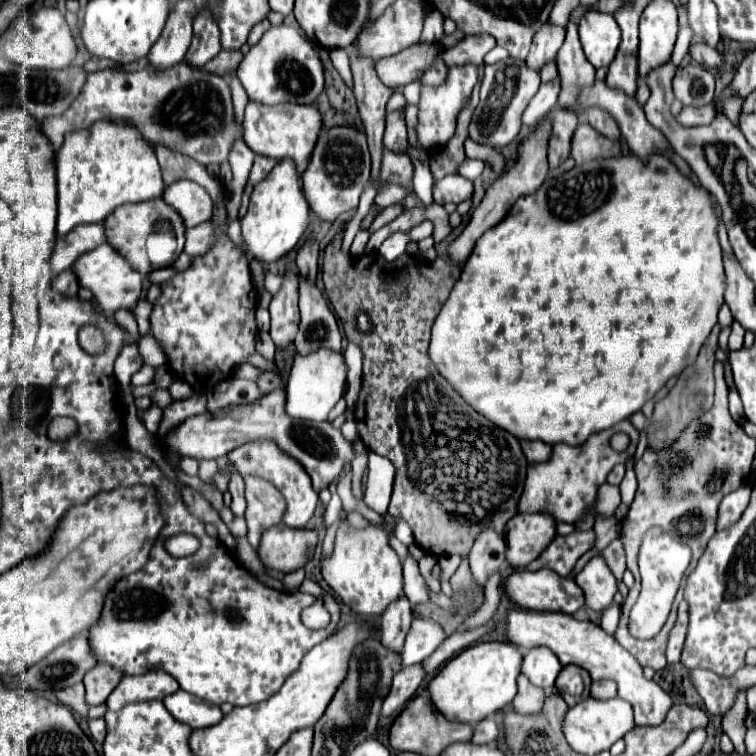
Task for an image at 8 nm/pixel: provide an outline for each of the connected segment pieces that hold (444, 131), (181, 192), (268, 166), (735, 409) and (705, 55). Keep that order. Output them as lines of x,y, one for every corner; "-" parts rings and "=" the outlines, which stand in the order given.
461,65
461,67
449,67
449,77
445,85
439,87
423,87
421,89
421,101
419,101
419,123
417,123
417,135
423,149
431,147
445,147
447,141
455,135
455,121
457,115
465,103
465,99
471,95
473,85
479,81
477,67
475,65
=
193,181
171,183
163,193
163,201
181,215
185,229
201,225
211,219
213,201
209,193
=
257,155
257,157
255,157
255,163
253,163
253,169
251,169
251,173
249,173
247,183
257,185
263,177
267,177
267,175
271,173
271,169
273,169
275,165
277,165
275,159
271,159
271,157
263,157
263,155
=
733,389
731,393
729,393
729,411
731,411
731,415
735,417
735,421
737,423
745,423
745,415
743,415
743,405
741,405
741,397
739,397
739,393
=
701,43
689,45
689,51
692,51
692,58
705,67
717,67
723,63
723,57
717,53
717,49

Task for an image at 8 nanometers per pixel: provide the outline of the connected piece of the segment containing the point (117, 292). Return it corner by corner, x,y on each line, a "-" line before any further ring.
103,243
97,249
83,253
77,259
77,263
73,263
71,269
77,277
79,287
89,289
93,293
99,309
107,315
115,313
117,309
131,309
135,305
135,301
141,297
143,277
137,271
133,271
129,267
129,263
117,251
113,251
113,247
109,243

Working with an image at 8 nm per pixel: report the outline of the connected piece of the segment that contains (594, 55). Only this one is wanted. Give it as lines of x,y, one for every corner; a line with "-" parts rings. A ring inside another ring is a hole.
591,11
583,15
579,23
579,41
585,51
587,61
593,67
607,67
619,47
621,41
621,29
613,15

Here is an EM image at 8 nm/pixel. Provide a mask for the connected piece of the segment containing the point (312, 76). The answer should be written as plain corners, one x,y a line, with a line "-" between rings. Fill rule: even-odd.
279,25
271,27
257,45
243,57
237,67
237,77
243,83
249,101
277,105
277,103
299,103
311,105
323,91
323,65
311,41
297,29

